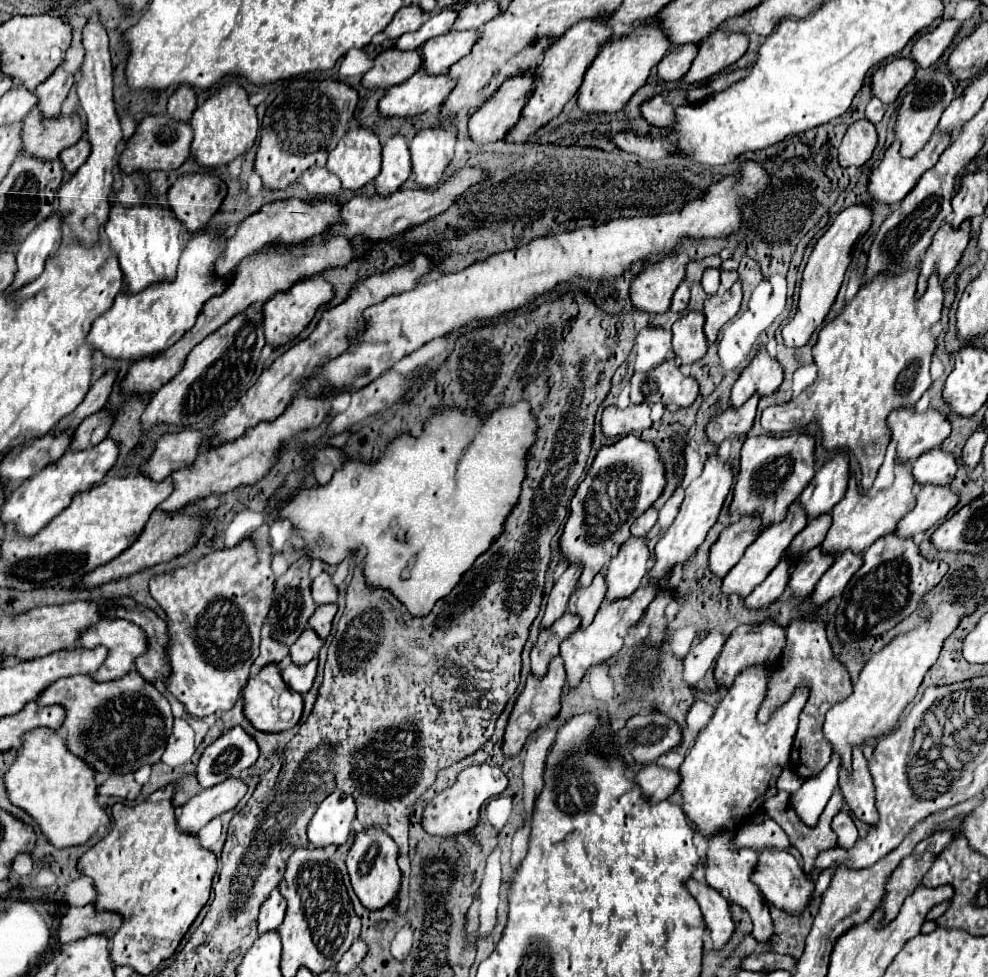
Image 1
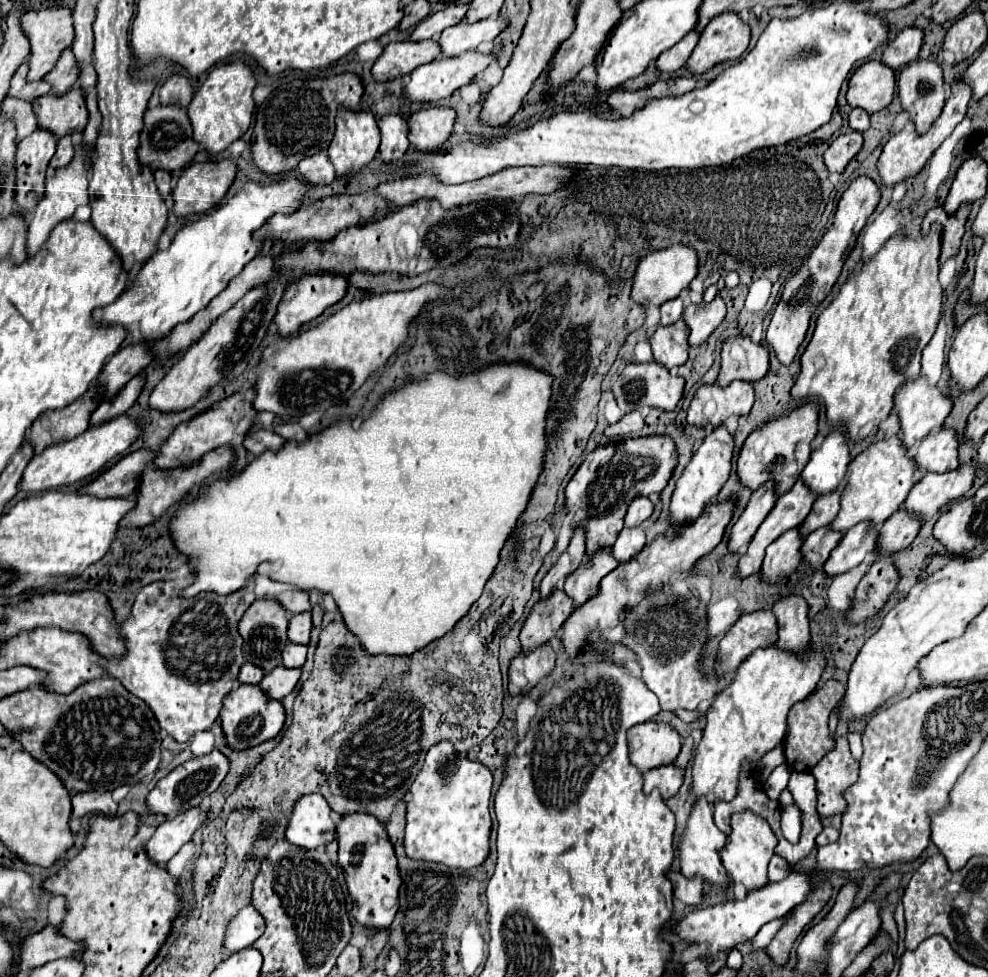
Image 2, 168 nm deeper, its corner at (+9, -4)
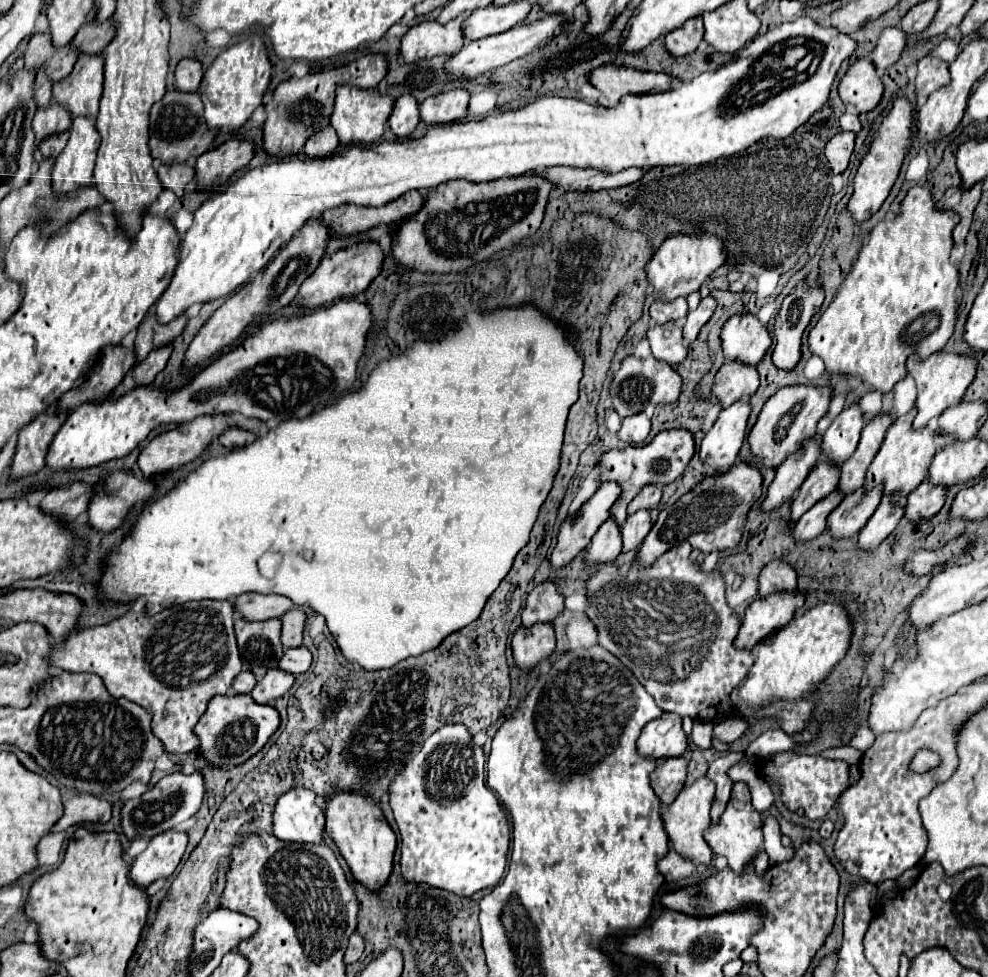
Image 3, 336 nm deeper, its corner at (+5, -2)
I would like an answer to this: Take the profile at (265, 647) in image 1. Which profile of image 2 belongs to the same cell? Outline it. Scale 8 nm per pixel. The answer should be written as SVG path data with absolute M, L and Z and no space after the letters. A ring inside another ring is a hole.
M247 662L241 666L241 672L239 672L239 682L247 682L247 684L259 684L263 680L265 672L263 668Z

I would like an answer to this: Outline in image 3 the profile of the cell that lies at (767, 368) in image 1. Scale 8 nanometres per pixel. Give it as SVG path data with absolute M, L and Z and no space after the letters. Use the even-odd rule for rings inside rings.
M735 314L721 328L721 342L723 342L725 360L739 358L745 364L757 364L771 346L771 334L767 330L767 324L759 322L757 316L753 316L753 314Z

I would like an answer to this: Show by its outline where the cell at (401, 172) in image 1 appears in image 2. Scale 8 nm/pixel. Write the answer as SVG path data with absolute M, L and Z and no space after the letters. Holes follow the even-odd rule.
M387 114L379 122L381 130L381 146L379 154L383 162L397 162L405 156L409 142L407 142L407 122L399 114Z

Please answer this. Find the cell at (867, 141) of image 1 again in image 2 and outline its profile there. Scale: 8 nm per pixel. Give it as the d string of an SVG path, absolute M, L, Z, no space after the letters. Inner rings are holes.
M847 132L831 142L831 146L825 152L825 166L829 172L843 172L845 166L857 156L857 152L863 148L863 136L861 132Z

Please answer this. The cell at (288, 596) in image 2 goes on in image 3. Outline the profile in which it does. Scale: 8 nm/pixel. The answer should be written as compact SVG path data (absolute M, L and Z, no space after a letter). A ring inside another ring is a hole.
M247 594L233 598L233 608L247 622L263 622L283 616L291 608L291 600L279 594Z

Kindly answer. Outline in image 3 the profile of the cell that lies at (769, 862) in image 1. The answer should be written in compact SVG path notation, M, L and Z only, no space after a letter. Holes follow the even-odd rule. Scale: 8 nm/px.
M737 782L733 786L733 792L731 792L731 800L725 808L725 812L721 814L719 818L719 824L713 824L705 830L705 840L709 844L709 848L719 854L719 856L725 856L731 870L733 872L743 872L745 864L751 864L755 854L759 852L761 844L763 844L763 822L761 822L761 816L759 812L753 808L751 804L751 794L749 794L749 788L743 784L743 782Z

